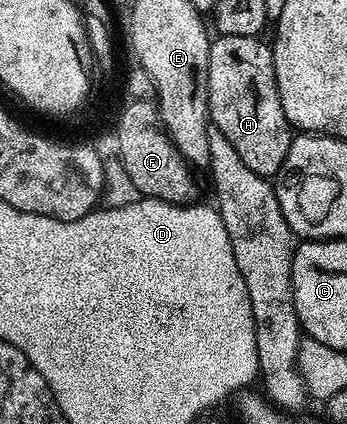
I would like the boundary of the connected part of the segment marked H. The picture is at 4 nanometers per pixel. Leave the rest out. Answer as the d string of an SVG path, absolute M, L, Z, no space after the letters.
M220 35L213 38L208 44L208 114L210 116L211 126L216 127L226 137L226 141L230 141L230 145L234 145L234 149L238 149L238 157L242 157L242 161L246 161L246 165L250 165L250 169L254 169L254 173L265 177L275 177L280 172L282 161L286 161L286 153L290 149L294 138L294 128L288 122L286 113L282 109L282 101L278 97L278 89L276 88L276 74L274 73L274 61L272 60L272 49L267 42L263 43L263 38L247 35L246 37L234 37L233 35Z

